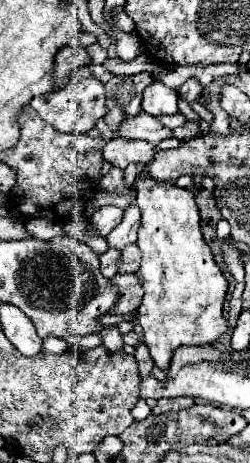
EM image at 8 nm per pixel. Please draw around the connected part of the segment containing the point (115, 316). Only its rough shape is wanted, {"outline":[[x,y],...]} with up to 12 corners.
{"outline":[[115,274],[111,282],[119,288],[113,314],[101,324],[117,326],[131,320],[143,298],[137,274]]}

